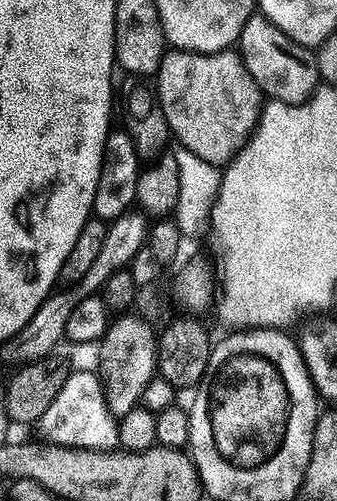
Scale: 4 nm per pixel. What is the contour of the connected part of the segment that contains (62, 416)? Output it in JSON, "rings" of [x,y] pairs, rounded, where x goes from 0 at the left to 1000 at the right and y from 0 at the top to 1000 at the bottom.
{"rings":[[[211,741],[208,752],[178,770],[178,786],[154,810],[131,818],[110,842],[110,860],[125,860],[128,880],[202,890],[205,894],[276,892],[291,902],[323,902],[353,892],[350,844],[315,810],[315,778],[288,741]]]}

